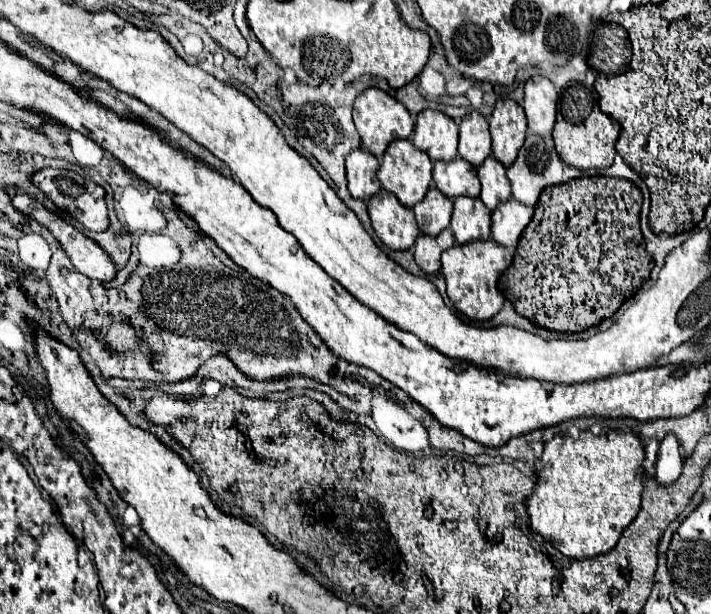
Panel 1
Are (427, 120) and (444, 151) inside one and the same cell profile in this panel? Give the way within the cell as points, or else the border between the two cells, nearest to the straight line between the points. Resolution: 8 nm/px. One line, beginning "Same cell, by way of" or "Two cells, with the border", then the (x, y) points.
Same cell, by way of (430, 139), (448, 144)

